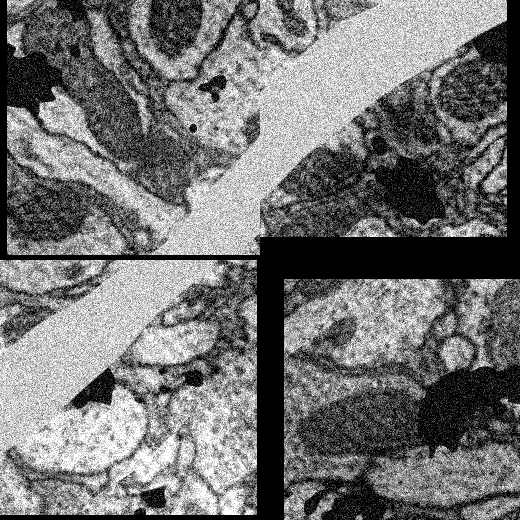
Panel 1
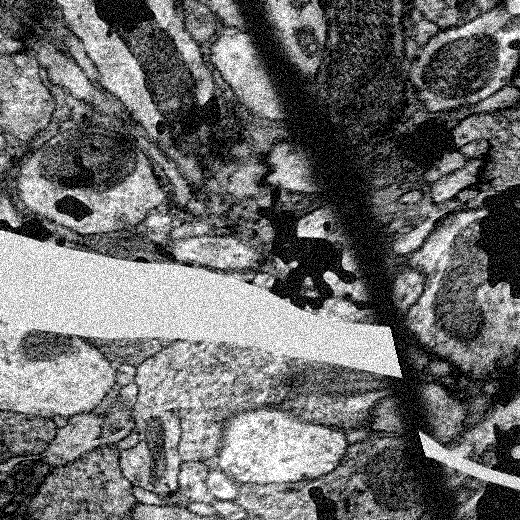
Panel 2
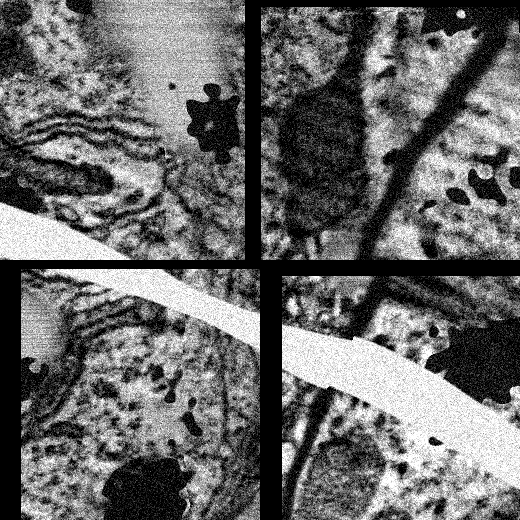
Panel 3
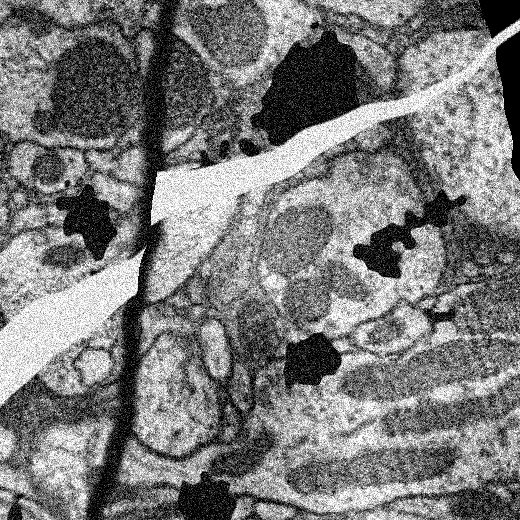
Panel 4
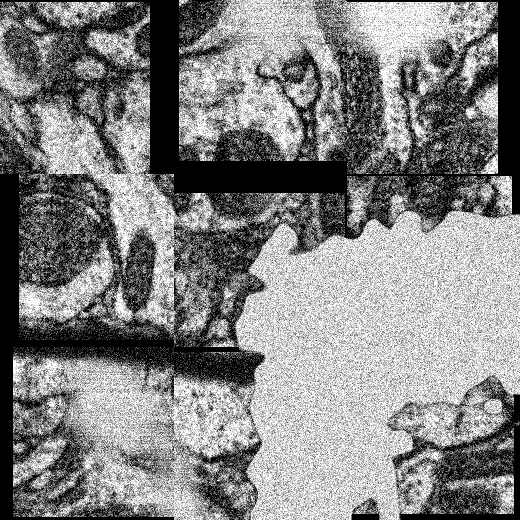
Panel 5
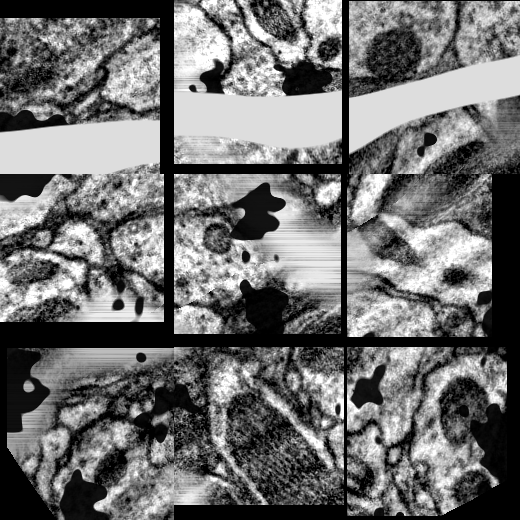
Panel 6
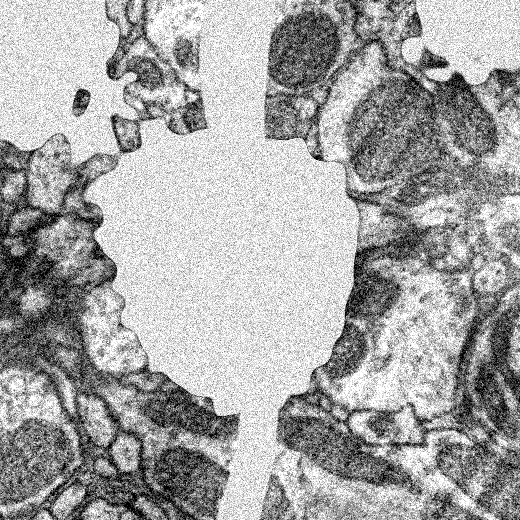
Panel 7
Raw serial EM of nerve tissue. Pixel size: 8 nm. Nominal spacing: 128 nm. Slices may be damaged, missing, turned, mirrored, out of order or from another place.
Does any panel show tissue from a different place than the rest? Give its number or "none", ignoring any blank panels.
3

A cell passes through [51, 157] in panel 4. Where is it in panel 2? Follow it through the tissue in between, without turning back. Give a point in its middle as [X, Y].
[154, 466]

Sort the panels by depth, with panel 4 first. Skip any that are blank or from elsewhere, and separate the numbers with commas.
4, 7, 5, 6, 2, 1

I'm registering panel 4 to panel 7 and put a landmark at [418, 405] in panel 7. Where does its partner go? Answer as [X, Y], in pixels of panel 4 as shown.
[413, 290]

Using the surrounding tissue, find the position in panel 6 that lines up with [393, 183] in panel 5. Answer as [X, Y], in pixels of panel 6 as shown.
[216, 425]

